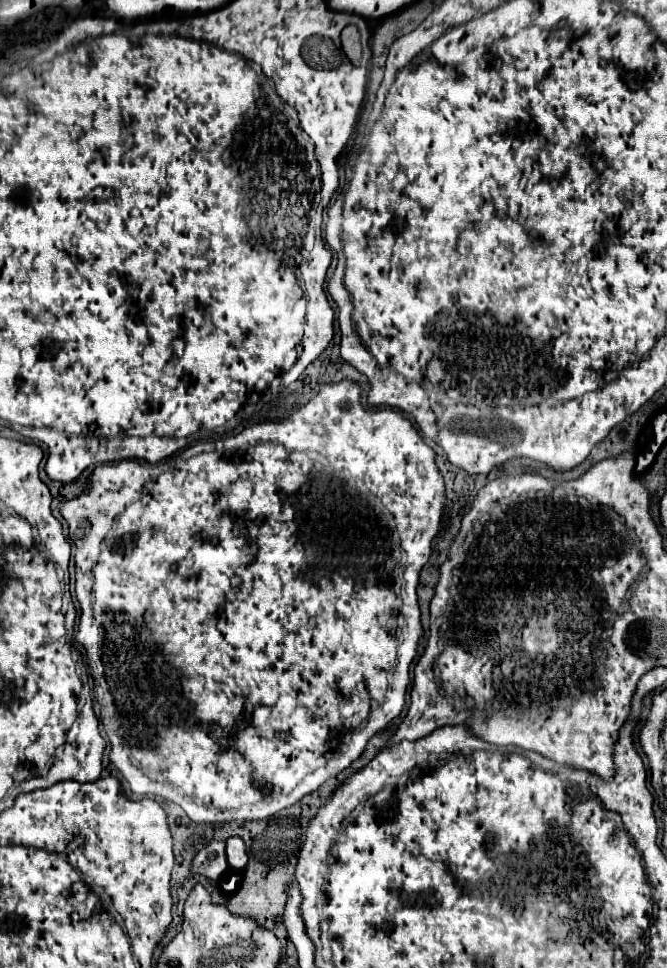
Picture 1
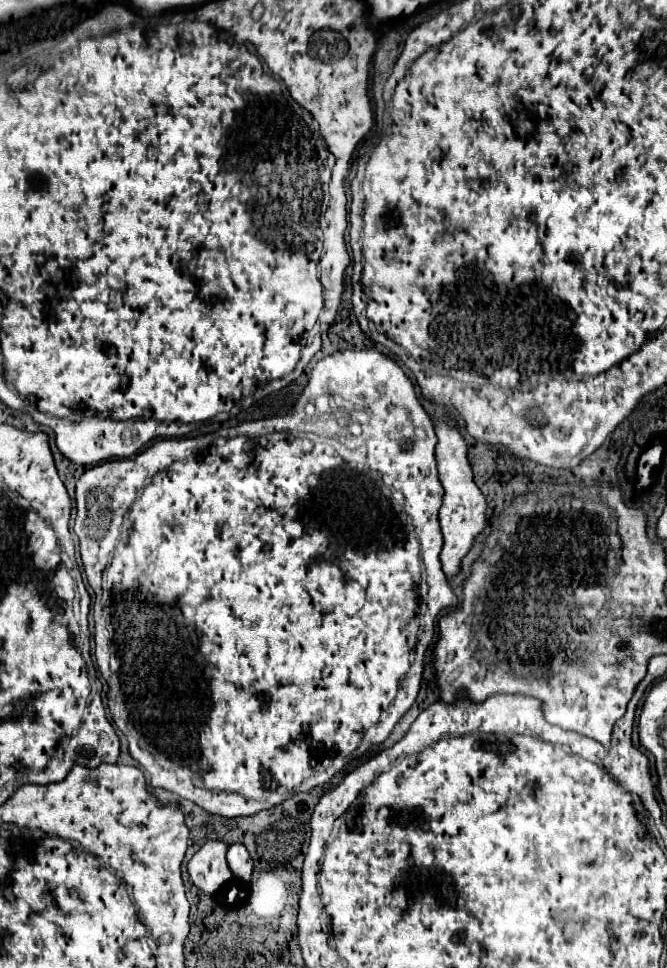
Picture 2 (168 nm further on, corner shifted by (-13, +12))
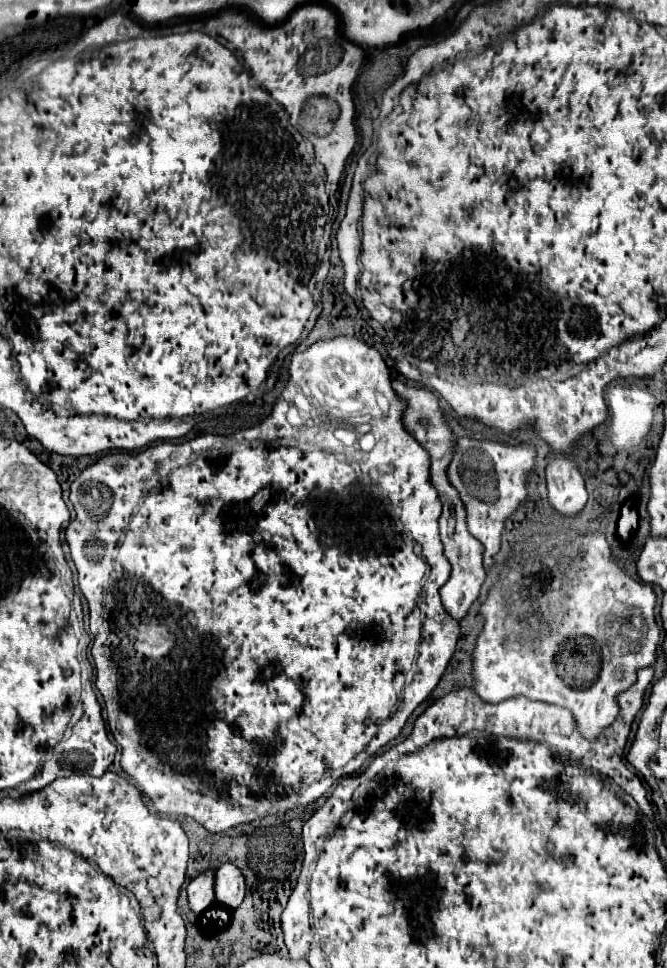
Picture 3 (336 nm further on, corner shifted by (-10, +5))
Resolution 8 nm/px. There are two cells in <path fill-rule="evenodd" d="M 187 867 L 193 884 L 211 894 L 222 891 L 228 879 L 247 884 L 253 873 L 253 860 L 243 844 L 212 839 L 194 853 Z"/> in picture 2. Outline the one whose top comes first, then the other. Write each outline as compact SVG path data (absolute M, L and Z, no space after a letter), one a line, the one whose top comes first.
M208 840L188 861L187 870L190 879L202 892L211 894L222 891L224 889L222 885L228 879L232 881L233 874L225 856L228 849L229 843L226 841Z
M231 843L225 856L232 871L233 879L242 884L247 884L253 873L253 860L247 847L241 843Z

